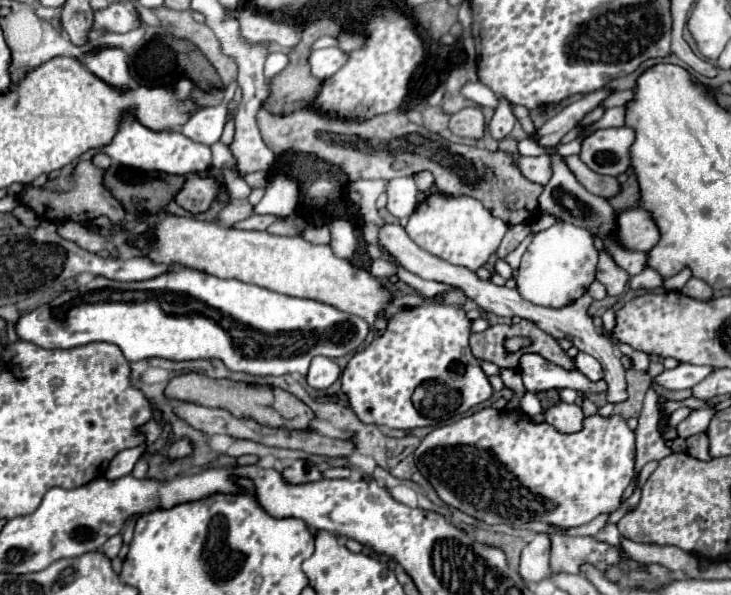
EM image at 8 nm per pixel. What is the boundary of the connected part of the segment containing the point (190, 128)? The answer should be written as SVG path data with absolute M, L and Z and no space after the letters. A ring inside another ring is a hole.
M227 94L225 100L219 106L199 110L197 114L193 114L187 120L187 124L181 128L181 132L185 136L189 136L191 140L213 146L221 138L221 132L223 132L225 120L227 120L227 104L229 104L229 100L231 100L231 94Z

